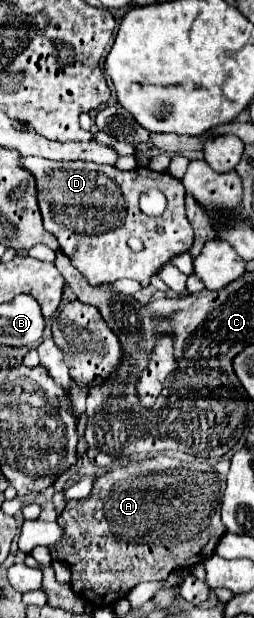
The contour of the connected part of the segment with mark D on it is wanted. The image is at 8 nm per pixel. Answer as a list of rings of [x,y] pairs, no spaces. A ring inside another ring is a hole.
[[[38,156],[20,158],[20,168],[32,172],[36,180],[36,196],[44,228],[56,236],[62,252],[90,284],[106,284],[106,282],[116,282],[120,278],[132,278],[146,288],[150,276],[156,274],[162,264],[170,262],[176,254],[188,252],[192,246],[194,234],[184,212],[184,194],[186,194],[184,186],[180,184],[180,180],[168,176],[166,172],[162,174],[150,168],[120,172],[114,166],[96,166],[94,162],[54,162]],[[148,188],[162,190],[168,200],[168,206],[160,218],[150,218],[142,214],[142,210],[138,208],[138,198]],[[132,236],[144,242],[144,248],[140,252],[134,252],[128,246],[128,238]]]

